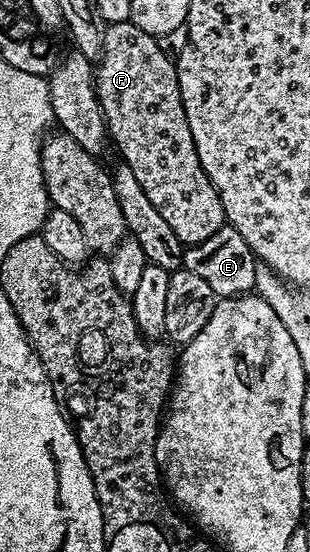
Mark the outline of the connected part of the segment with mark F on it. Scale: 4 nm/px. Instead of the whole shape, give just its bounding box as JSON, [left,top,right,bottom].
[94,19,226,246]

